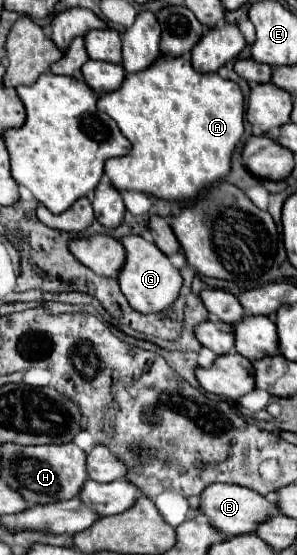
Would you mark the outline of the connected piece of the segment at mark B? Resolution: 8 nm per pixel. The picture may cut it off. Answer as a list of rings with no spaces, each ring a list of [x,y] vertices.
[[[211,484],[201,492],[201,502],[199,502],[199,512],[209,520],[209,524],[215,530],[221,530],[221,534],[225,536],[235,536],[235,534],[249,534],[257,528],[259,522],[263,522],[265,518],[269,518],[275,510],[273,504],[269,500],[265,500],[265,496],[243,488],[243,486],[235,486],[235,484]]]

